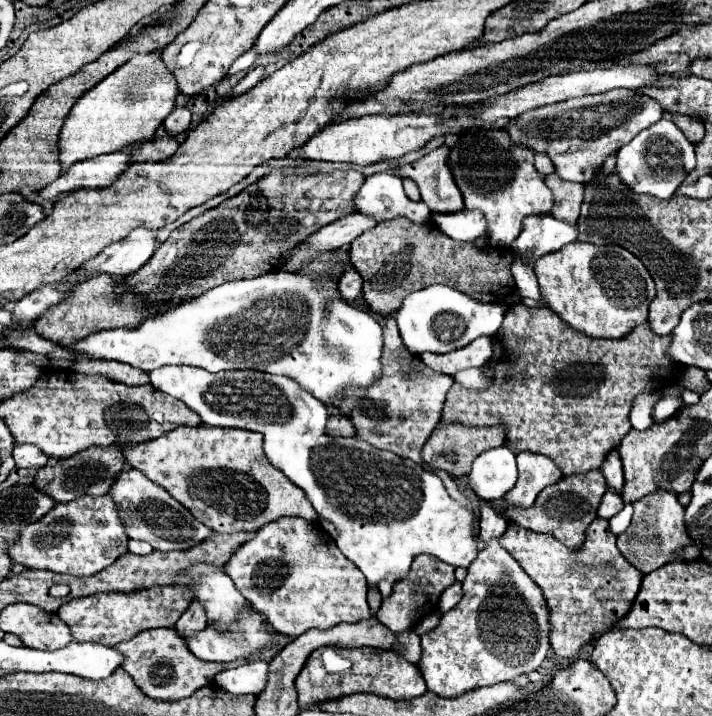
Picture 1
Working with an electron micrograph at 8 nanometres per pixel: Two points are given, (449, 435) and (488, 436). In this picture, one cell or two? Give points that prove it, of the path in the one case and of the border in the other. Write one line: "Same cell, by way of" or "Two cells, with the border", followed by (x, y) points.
Same cell, by way of (485, 431)

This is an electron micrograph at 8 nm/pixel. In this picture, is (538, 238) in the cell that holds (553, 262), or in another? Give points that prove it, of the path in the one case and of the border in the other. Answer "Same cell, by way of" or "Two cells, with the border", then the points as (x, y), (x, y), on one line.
Two cells, with the border (542, 300), (538, 278), (534, 273), (535, 262), (548, 253), (564, 248), (568, 243), (575, 241), (575, 238), (577, 238)

